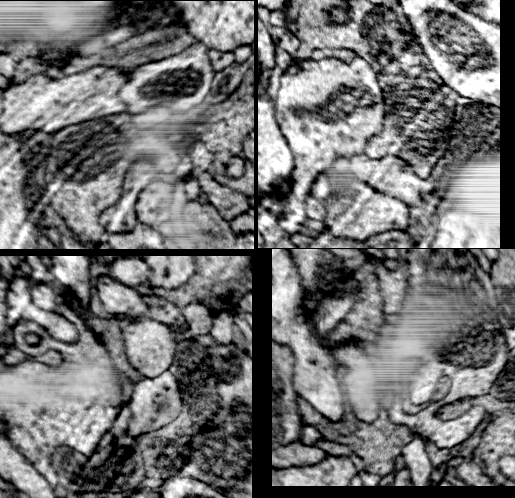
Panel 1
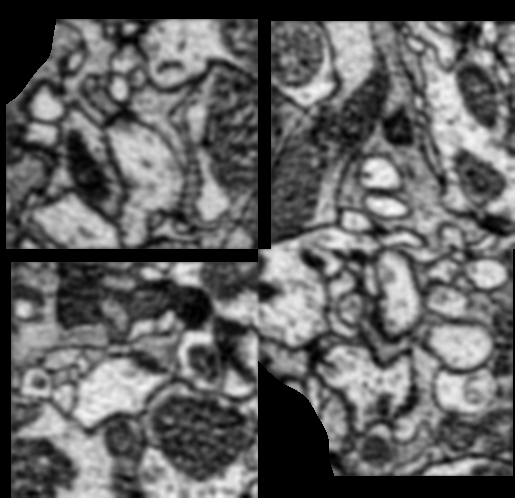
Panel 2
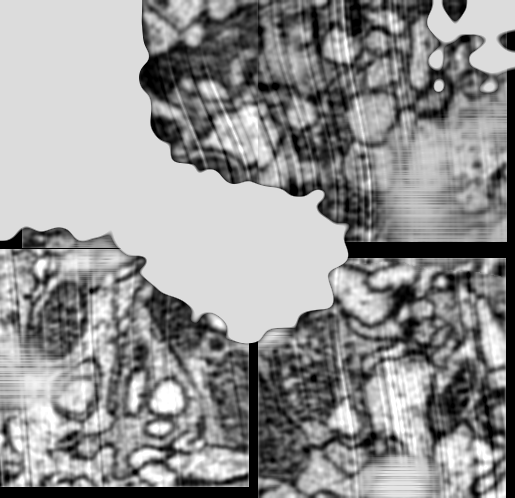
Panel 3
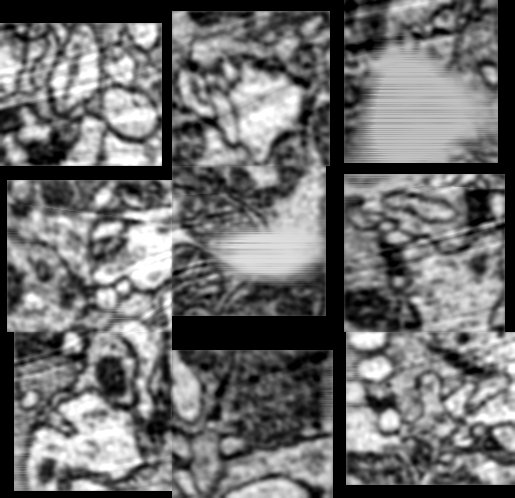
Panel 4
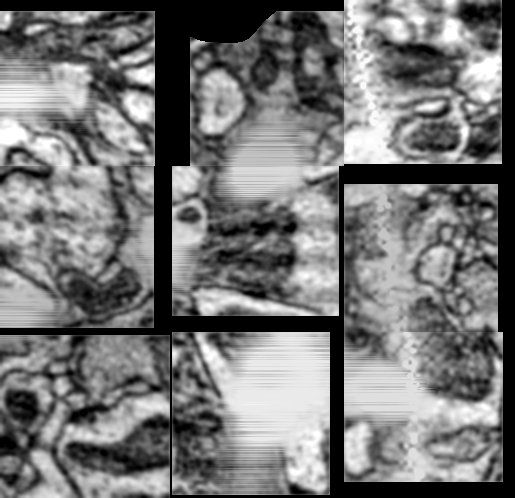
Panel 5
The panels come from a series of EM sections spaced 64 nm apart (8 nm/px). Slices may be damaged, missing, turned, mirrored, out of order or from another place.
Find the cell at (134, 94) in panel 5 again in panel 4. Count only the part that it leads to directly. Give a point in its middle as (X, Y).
(112, 33)

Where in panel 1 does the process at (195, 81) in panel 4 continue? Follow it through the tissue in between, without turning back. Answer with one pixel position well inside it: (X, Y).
(223, 325)

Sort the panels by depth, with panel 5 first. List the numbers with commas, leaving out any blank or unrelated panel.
5, 1, 3, 2, 4

